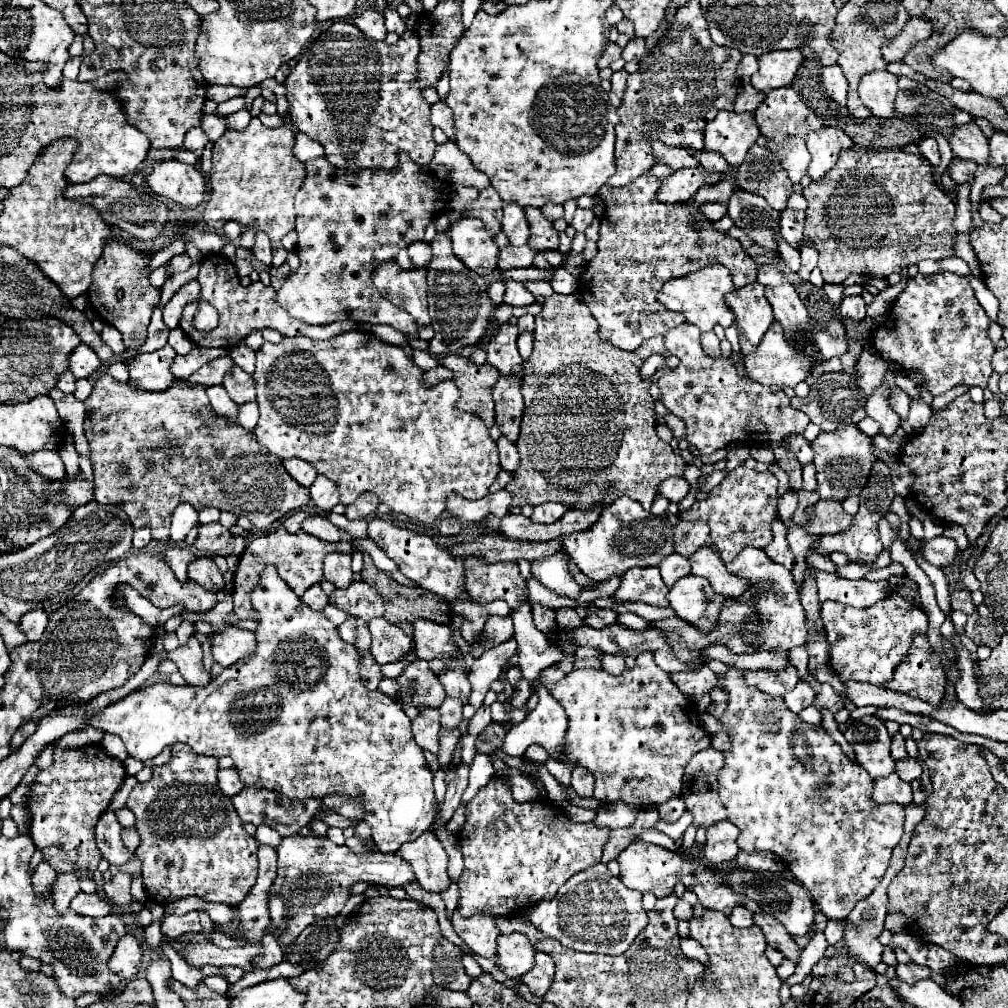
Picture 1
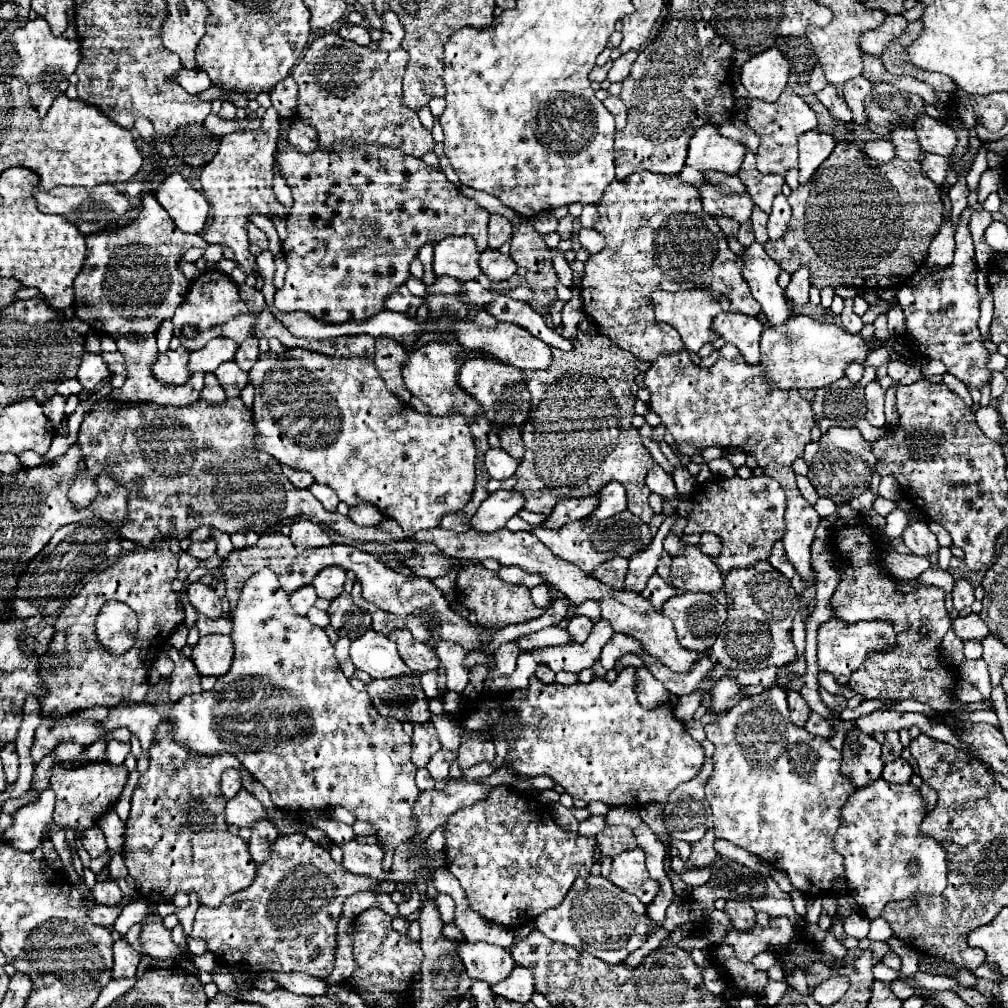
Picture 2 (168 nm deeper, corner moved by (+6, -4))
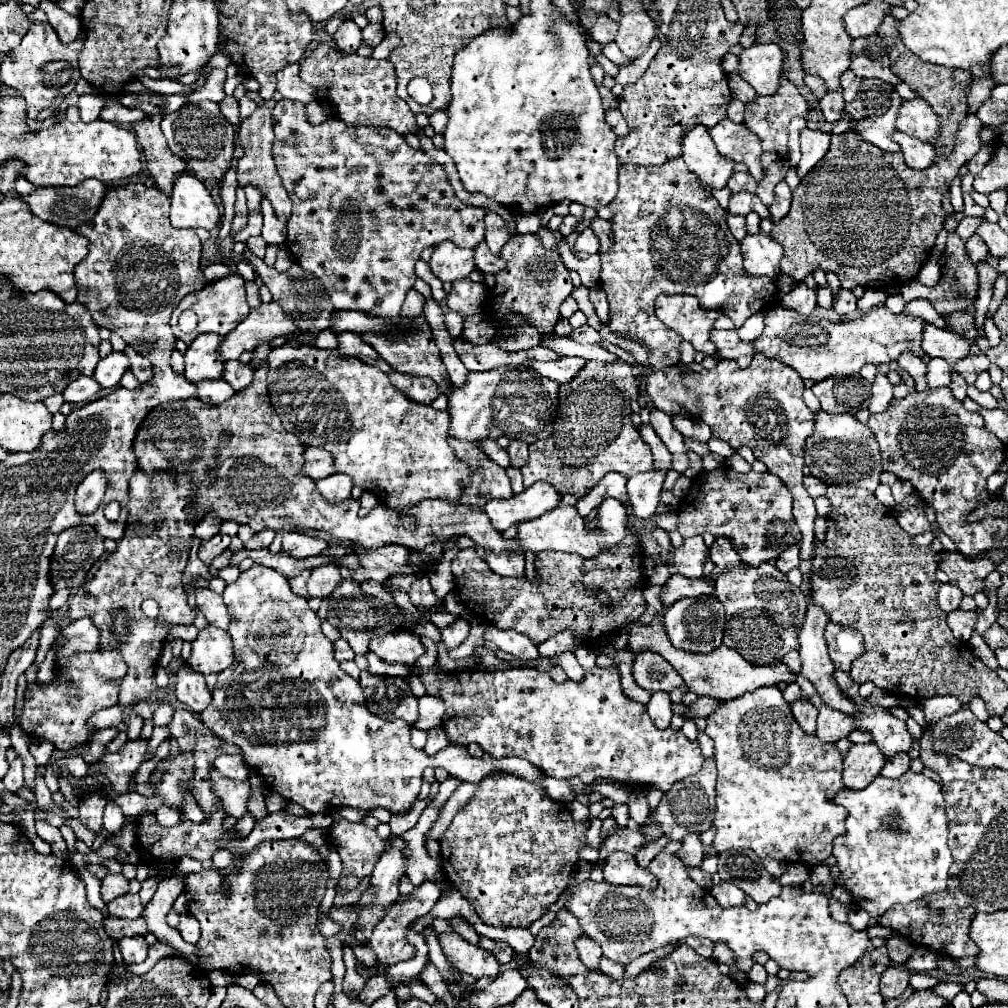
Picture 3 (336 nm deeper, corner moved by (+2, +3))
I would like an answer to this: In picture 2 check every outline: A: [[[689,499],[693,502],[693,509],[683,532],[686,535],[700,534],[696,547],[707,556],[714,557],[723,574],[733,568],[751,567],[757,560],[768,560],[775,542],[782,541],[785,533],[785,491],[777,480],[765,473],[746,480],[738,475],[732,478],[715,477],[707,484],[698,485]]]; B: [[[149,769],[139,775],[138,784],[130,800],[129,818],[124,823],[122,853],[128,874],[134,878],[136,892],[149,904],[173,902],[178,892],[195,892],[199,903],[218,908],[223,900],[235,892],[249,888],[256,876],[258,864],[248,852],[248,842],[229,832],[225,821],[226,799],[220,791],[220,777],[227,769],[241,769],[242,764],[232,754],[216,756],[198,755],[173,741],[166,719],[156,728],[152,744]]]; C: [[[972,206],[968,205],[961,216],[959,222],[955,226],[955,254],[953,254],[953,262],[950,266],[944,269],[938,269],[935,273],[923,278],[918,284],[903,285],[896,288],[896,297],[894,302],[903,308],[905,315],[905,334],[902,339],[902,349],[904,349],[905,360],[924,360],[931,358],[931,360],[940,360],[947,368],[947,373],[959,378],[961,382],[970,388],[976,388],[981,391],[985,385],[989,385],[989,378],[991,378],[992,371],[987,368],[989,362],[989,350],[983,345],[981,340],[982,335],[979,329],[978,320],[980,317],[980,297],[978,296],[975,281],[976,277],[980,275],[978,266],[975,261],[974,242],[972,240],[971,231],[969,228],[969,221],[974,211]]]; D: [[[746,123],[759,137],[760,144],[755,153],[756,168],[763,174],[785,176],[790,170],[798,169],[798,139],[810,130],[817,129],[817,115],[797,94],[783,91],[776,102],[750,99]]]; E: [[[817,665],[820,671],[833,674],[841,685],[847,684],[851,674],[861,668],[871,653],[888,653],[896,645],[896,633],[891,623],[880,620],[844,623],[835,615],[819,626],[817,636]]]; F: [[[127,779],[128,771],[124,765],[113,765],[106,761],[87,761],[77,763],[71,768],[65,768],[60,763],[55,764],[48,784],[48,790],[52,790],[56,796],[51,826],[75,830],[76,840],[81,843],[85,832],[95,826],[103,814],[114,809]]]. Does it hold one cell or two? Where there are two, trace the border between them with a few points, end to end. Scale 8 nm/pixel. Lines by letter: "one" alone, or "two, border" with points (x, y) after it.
A: two, border (700, 534), (703, 531), (708, 531), (718, 538), (720, 544), (719, 552), (714, 557)
B: one
C: one
D: one
E: one
F: one

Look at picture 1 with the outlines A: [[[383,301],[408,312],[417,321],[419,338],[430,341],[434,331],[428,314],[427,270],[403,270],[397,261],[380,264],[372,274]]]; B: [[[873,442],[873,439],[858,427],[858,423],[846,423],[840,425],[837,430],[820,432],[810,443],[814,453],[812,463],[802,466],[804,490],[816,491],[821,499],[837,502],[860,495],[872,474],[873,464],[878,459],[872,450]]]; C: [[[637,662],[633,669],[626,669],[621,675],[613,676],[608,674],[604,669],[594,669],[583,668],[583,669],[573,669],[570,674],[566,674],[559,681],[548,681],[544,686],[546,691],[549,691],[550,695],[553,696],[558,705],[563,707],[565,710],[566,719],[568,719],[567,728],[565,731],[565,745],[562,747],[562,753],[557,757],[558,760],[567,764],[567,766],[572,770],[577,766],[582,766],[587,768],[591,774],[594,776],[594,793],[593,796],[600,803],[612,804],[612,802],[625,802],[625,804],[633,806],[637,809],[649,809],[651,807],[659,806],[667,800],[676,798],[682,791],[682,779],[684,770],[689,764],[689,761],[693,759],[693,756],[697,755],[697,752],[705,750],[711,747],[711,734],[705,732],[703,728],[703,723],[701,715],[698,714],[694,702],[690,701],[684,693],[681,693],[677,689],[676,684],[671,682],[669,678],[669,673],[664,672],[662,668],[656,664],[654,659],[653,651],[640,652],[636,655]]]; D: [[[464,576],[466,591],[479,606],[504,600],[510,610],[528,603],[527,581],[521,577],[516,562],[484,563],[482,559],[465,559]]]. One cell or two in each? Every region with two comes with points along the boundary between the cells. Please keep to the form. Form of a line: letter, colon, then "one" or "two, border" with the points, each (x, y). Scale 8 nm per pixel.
A: one
B: two, border (812, 463), (815, 468), (816, 490)
C: one
D: one

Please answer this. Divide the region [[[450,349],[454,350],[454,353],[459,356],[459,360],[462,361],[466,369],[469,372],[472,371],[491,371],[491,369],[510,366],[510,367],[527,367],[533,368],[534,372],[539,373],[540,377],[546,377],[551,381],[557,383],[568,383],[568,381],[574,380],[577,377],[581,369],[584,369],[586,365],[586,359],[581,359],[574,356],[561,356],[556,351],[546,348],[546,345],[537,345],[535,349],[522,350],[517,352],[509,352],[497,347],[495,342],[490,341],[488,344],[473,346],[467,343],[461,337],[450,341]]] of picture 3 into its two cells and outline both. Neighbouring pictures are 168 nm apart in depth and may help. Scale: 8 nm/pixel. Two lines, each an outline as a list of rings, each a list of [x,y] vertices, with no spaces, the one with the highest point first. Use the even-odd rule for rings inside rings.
[[[461,337],[450,341],[450,349],[459,356],[459,360],[469,372],[491,371],[491,369],[503,366],[526,367],[528,362],[549,362],[561,358],[556,351],[546,348],[543,344],[537,345],[535,349],[508,353],[497,347],[493,341],[485,345],[473,346]]]
[[[561,356],[555,361],[540,362],[532,361],[526,364],[527,368],[533,368],[534,372],[539,373],[540,377],[546,377],[557,383],[568,383],[577,377],[581,369],[584,369],[586,359],[574,356]]]

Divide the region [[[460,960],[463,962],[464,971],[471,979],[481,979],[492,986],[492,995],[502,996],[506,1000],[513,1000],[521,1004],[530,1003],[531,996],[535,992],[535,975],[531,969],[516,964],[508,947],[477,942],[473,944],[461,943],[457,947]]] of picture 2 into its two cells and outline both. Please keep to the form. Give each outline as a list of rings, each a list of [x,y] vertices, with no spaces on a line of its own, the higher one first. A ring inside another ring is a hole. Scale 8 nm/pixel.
[[[463,942],[456,952],[459,953],[468,976],[471,979],[481,979],[490,986],[506,980],[516,966],[509,948],[501,945]]]
[[[516,964],[511,975],[506,980],[493,984],[492,995],[502,996],[506,1000],[513,1000],[521,1004],[530,1003],[535,992],[535,975],[531,969]]]

